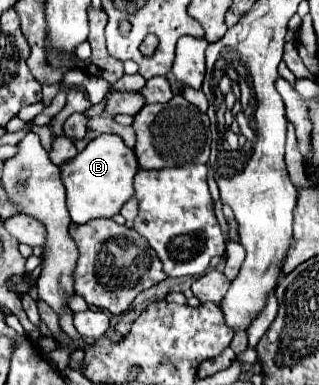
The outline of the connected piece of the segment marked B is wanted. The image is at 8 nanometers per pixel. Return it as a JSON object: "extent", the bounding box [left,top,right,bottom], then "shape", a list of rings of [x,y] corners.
{"extent":[61,134,137,224],"shape":[[[115,134],[93,138],[83,152],[61,166],[61,180],[67,190],[67,208],[73,224],[85,224],[95,218],[113,218],[121,206],[135,194],[133,178],[137,174],[135,152],[129,150]]]}

